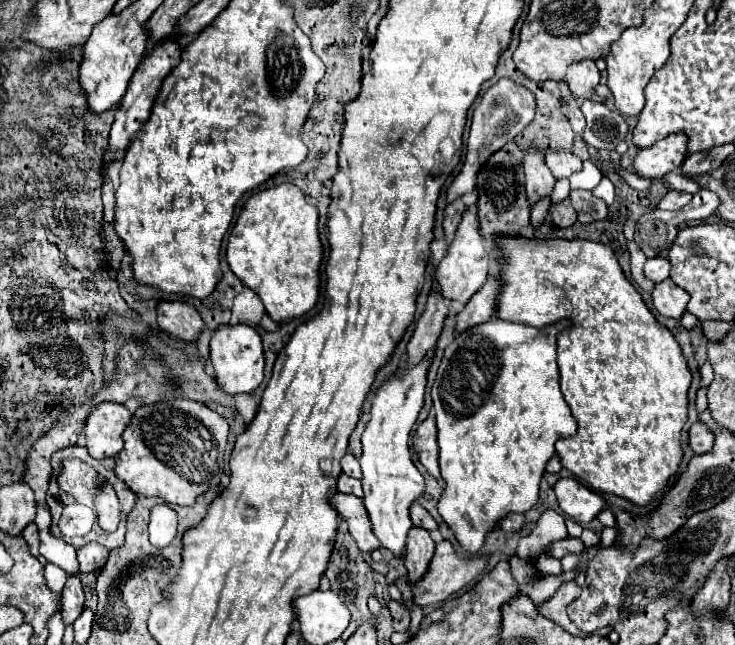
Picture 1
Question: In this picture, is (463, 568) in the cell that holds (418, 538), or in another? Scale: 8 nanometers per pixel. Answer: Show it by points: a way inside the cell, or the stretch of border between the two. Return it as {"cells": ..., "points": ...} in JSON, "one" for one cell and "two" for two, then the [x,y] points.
{"cells":"two","points":[[407,577],[412,582],[415,582],[426,573],[427,567],[435,554],[436,545]]}

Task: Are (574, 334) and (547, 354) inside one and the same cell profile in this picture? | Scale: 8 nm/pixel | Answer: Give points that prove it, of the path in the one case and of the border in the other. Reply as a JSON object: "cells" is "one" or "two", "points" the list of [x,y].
{"cells":"two","points":[[523,323],[542,329],[564,320],[569,322],[568,327],[565,330],[560,330],[556,338],[561,392]]}

